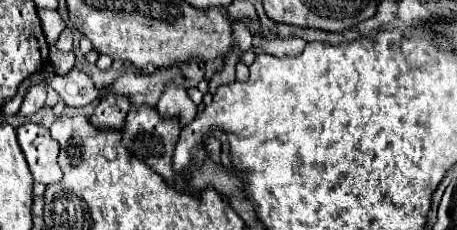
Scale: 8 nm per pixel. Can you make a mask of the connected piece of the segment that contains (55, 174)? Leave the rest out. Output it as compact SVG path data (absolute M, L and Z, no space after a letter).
M26 122L16 132L34 180L42 184L58 182L62 178L62 170L56 162L58 142L50 136L50 130L42 124Z

